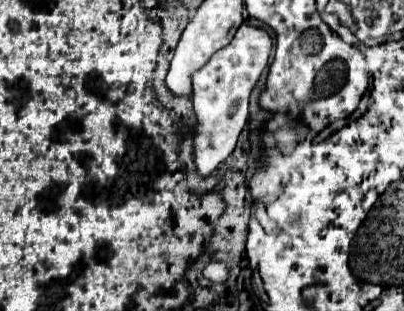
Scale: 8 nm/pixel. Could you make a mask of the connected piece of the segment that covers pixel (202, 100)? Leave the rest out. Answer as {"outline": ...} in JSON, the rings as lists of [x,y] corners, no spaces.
{"outline":[[[243,22],[243,26],[237,30],[237,34],[233,36],[233,42],[229,42],[229,46],[221,48],[217,54],[213,54],[213,58],[193,74],[193,110],[197,116],[197,128],[195,128],[195,164],[199,174],[209,176],[235,148],[237,138],[243,130],[243,126],[247,124],[247,116],[249,116],[249,96],[261,76],[261,72],[267,66],[269,60],[269,52],[271,52],[271,36],[267,34],[267,30],[251,26],[247,22]]]}

